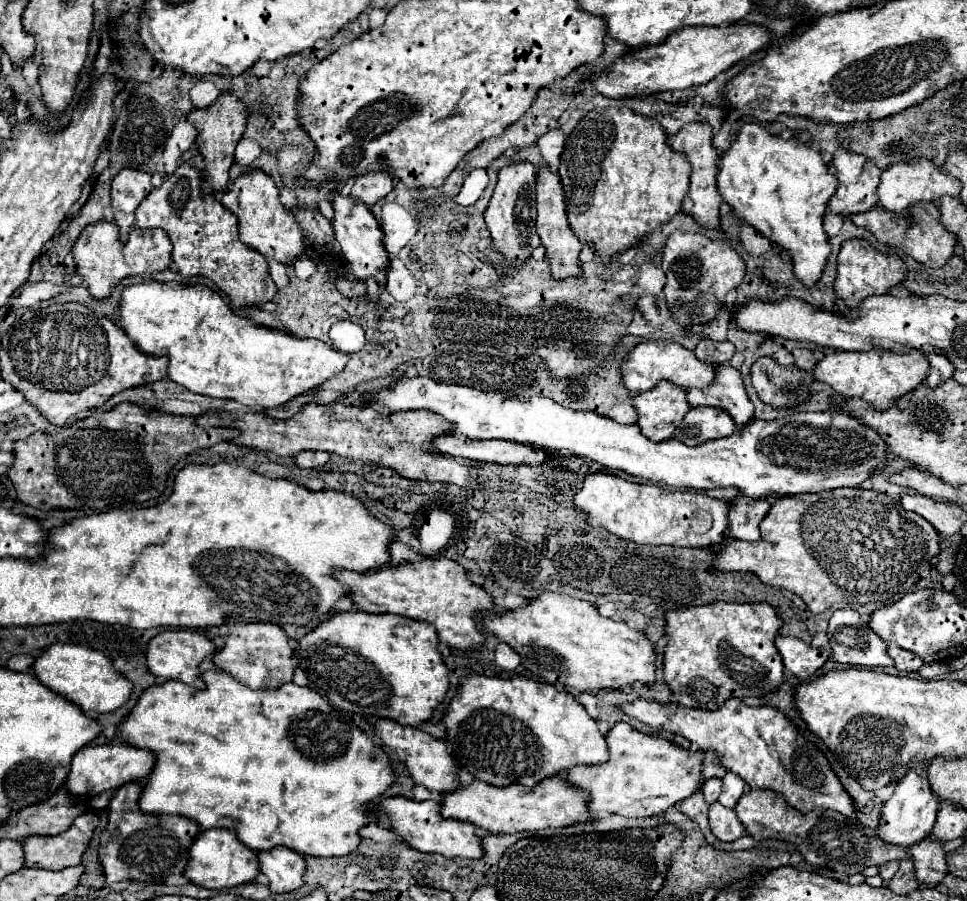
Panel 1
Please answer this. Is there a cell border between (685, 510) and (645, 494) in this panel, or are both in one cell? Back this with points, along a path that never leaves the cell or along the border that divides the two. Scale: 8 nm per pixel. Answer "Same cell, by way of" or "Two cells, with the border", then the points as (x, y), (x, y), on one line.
Same cell, by way of (662, 507)

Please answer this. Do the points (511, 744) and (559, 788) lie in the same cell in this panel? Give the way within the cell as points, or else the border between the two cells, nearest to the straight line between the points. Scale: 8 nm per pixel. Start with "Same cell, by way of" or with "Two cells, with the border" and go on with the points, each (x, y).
Two cells, with the border (474, 778), (499, 787), (520, 783), (521, 785), (533, 788), (543, 779), (557, 775)

